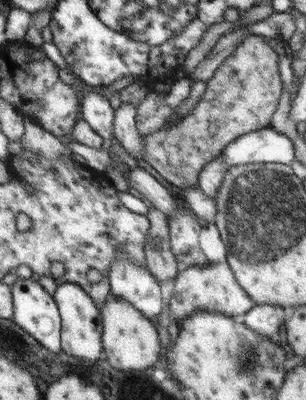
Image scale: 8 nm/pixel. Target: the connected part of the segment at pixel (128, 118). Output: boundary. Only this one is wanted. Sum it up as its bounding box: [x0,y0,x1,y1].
[114,102,143,166]

